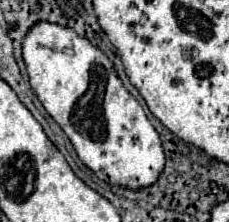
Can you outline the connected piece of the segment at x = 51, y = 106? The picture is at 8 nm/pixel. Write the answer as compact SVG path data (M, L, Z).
M38 23L24 39L24 63L46 113L68 135L78 159L100 181L132 191L158 181L166 161L160 135L98 47L68 27Z

